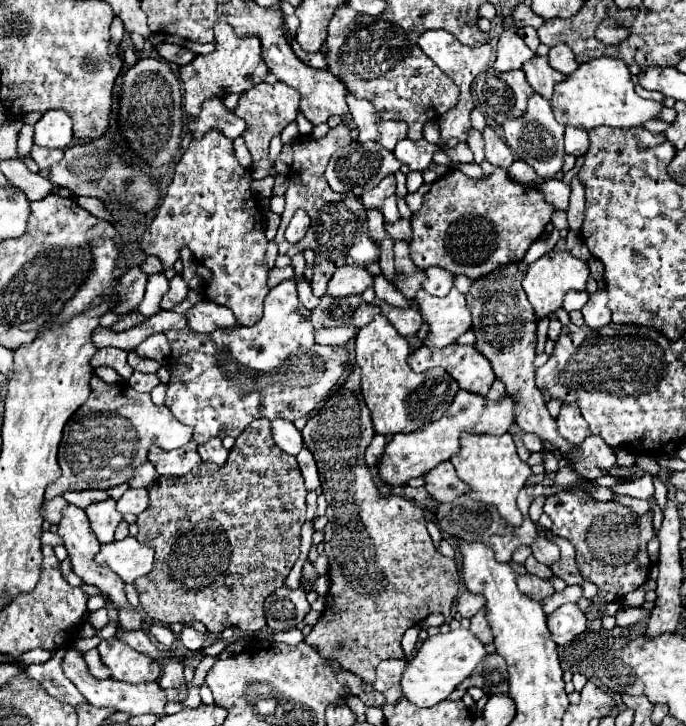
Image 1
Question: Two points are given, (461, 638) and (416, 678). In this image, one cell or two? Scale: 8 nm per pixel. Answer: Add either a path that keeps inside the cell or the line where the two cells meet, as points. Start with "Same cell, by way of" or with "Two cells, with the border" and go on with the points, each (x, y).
Same cell, by way of (418, 677)

